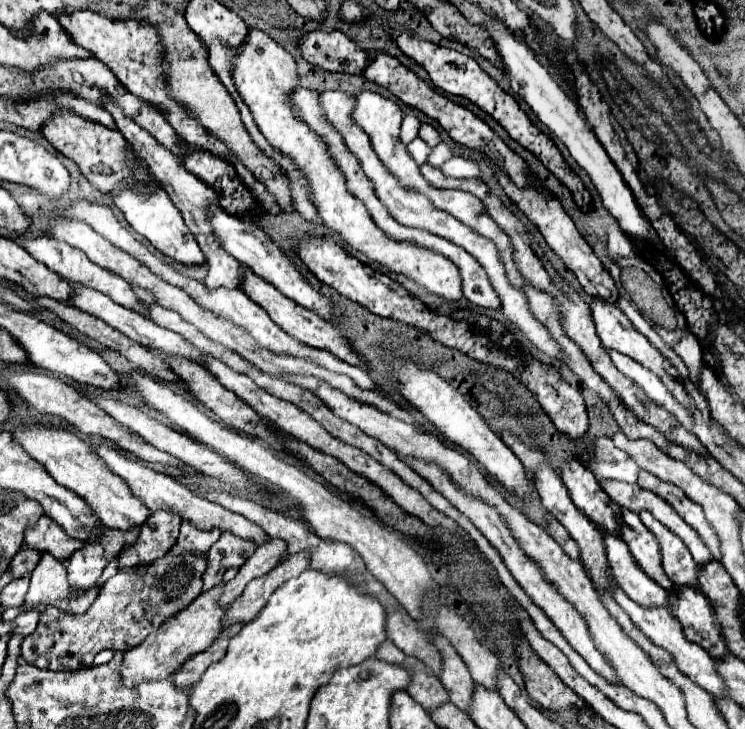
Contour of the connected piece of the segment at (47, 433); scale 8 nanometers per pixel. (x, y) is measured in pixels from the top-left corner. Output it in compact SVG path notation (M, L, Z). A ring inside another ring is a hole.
M32 425L32 427L22 427L14 431L14 441L18 441L24 451L34 457L38 463L46 467L46 471L56 479L56 483L64 485L66 489L72 489L80 497L88 501L92 511L104 521L108 529L132 529L140 527L148 521L152 515L150 509L136 497L132 495L128 483L120 479L120 475L112 473L110 467L96 455L94 447L76 437L74 433L60 429L60 427L46 427L46 425Z

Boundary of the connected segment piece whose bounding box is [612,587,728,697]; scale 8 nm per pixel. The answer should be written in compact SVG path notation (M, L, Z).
M612 587L612 597L614 601L630 615L632 623L658 647L666 649L674 661L676 661L676 667L688 675L694 683L698 683L702 689L706 689L710 695L714 697L722 697L722 695L728 695L728 689L724 689L724 683L720 681L720 675L716 673L716 667L714 667L714 661L712 657L708 655L708 651L704 651L700 645L688 641L680 629L680 623L676 619L672 619L672 613L666 609L666 607L642 607L638 603L634 603L628 595L624 595L624 591L620 587Z

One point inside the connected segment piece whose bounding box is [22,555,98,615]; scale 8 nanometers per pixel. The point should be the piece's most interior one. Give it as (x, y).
(48, 587)

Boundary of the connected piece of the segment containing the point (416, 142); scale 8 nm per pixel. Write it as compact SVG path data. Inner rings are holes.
M416 137L410 142L407 145L407 149L418 166L426 163L426 159L428 159L428 155L430 155L430 151L432 151L428 145L424 145L424 141L422 141L420 137Z

